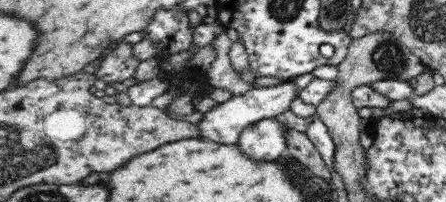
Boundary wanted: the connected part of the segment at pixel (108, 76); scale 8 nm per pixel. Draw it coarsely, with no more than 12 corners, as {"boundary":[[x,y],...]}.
{"boundary":[[113,45],[95,77],[105,83],[131,78],[140,64],[133,45]]}

